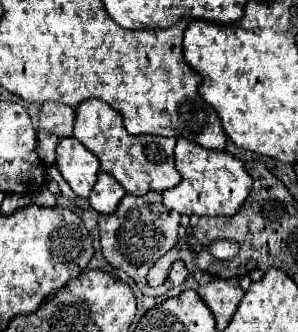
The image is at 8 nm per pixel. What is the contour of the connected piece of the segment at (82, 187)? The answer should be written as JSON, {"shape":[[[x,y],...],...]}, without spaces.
{"shape":[[[62,137],[56,147],[56,163],[72,191],[80,197],[88,197],[100,171],[98,157],[76,137]]]}

